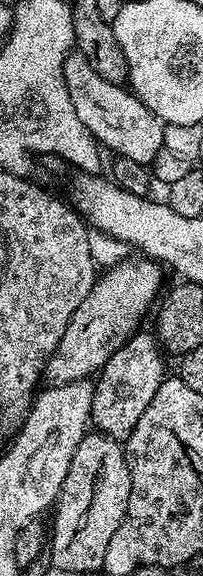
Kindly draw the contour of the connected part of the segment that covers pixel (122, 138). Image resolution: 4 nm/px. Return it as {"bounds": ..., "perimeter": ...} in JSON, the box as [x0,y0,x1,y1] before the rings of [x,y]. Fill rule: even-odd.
{"bounds":[63,52,166,167],"perimeter":[[[71,52],[65,57],[63,76],[79,120],[87,124],[94,138],[106,151],[114,150],[114,155],[138,161],[146,167],[155,160],[155,156],[166,145],[166,123],[156,118],[139,101],[136,94],[124,85],[116,86],[111,84],[111,80],[103,80],[103,76],[99,76],[99,72],[91,68],[91,64],[80,52]]]}

